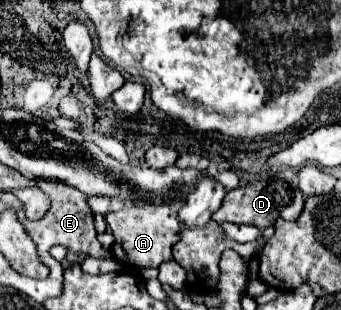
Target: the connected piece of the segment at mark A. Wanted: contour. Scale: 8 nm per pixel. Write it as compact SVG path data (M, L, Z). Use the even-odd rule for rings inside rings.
M133 205L121 211L107 213L105 221L115 237L111 253L119 263L145 269L145 267L159 267L161 263L173 259L171 247L179 241L181 225L177 221L177 213L169 205L159 205L159 207Z

